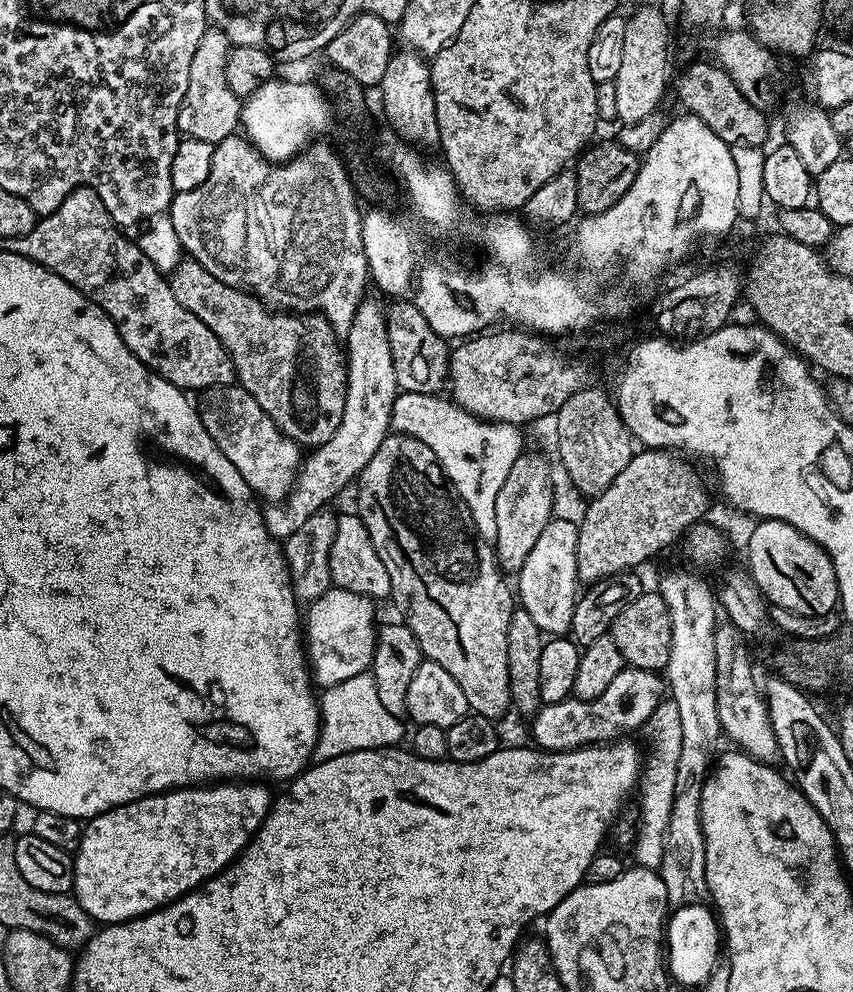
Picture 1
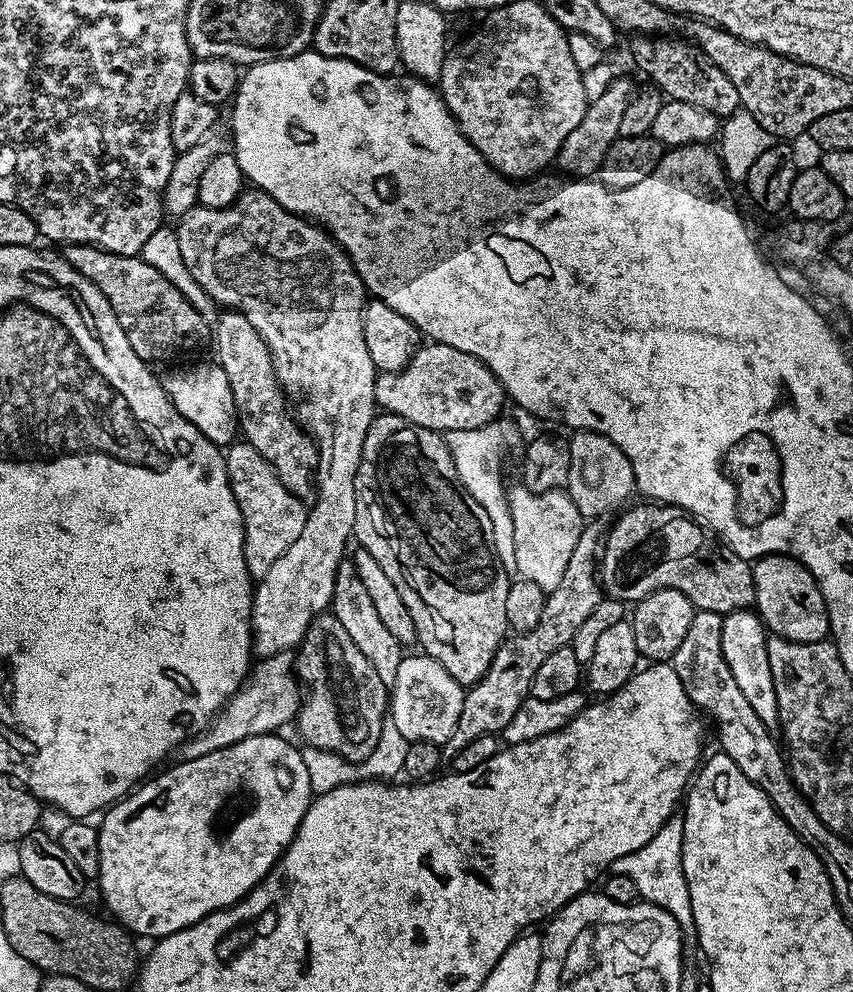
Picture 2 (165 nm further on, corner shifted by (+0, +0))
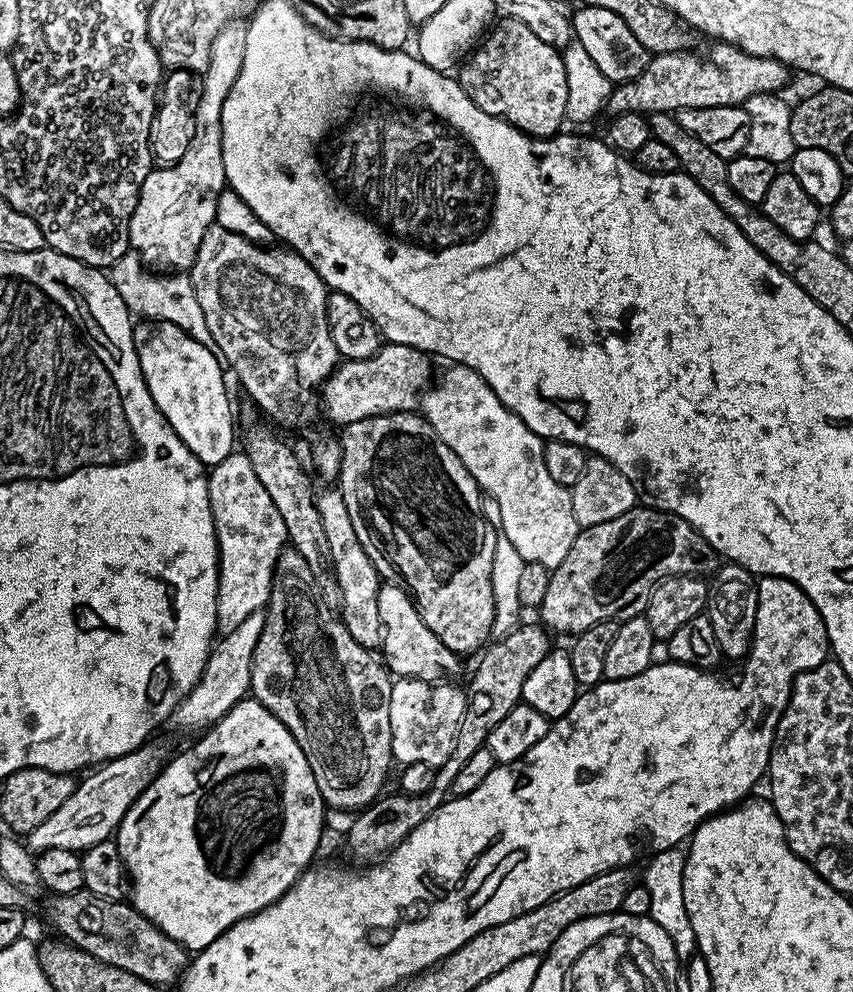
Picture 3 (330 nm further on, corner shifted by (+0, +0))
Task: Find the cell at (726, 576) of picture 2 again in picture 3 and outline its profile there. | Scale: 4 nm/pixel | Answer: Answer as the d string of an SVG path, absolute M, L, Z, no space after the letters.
M637 506L610 522L598 522L598 526L585 528L576 535L574 546L570 546L570 554L562 558L559 566L551 569L550 586L546 586L546 596L538 609L538 620L552 634L579 634L590 630L590 626L598 622L628 620L643 613L656 585L668 576L712 574L717 567L717 553L712 551L706 538L702 538L702 534L690 526L690 522L672 512L662 512L659 508Z

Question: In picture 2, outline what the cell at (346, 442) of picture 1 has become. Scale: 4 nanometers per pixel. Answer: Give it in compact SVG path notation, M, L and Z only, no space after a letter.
M236 442L227 449L224 461L228 471L230 490L238 502L238 510L242 510L244 523L244 557L248 573L253 581L258 582L290 550L290 542L302 534L302 526L308 517L305 501L297 498L286 486L282 486L276 477L276 471L247 442Z

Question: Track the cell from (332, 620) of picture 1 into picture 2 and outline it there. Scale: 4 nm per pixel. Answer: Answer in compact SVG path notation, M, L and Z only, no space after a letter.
M287 651L276 656L265 656L259 663L257 668L255 665L249 671L244 683L240 685L240 690L213 716L207 728L194 733L180 745L180 760L193 760L206 754L214 754L214 750L234 746L234 742L242 742L242 738L247 736L276 734L281 731L283 724L293 723L302 703L302 692L294 671L293 653Z

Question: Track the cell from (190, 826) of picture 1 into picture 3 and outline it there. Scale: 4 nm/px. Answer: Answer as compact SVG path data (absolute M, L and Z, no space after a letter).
M255 698L239 700L201 736L204 737L197 744L190 745L185 752L178 753L173 760L171 757L165 763L143 794L130 806L130 810L126 810L114 833L118 854L122 854L124 868L128 871L132 907L137 908L146 919L154 922L154 926L158 926L158 930L177 940L192 954L201 952L230 926L234 926L242 918L261 912L296 885L296 879L315 861L312 859L320 848L320 835L324 832L324 812L326 813L318 782L314 782L314 774L310 770L310 762L306 762L306 754L302 754L302 746L294 742L290 730L286 730L286 726L282 726L282 722L278 722L278 718L274 718L274 714L270 714L270 710L266 710L266 706L259 704Z

